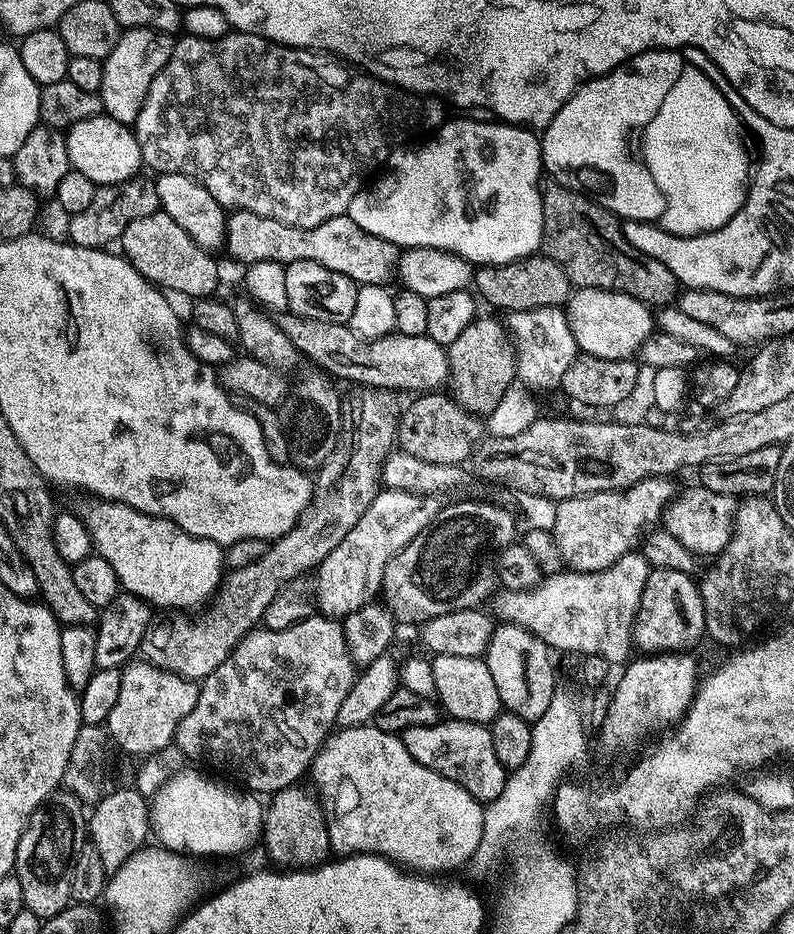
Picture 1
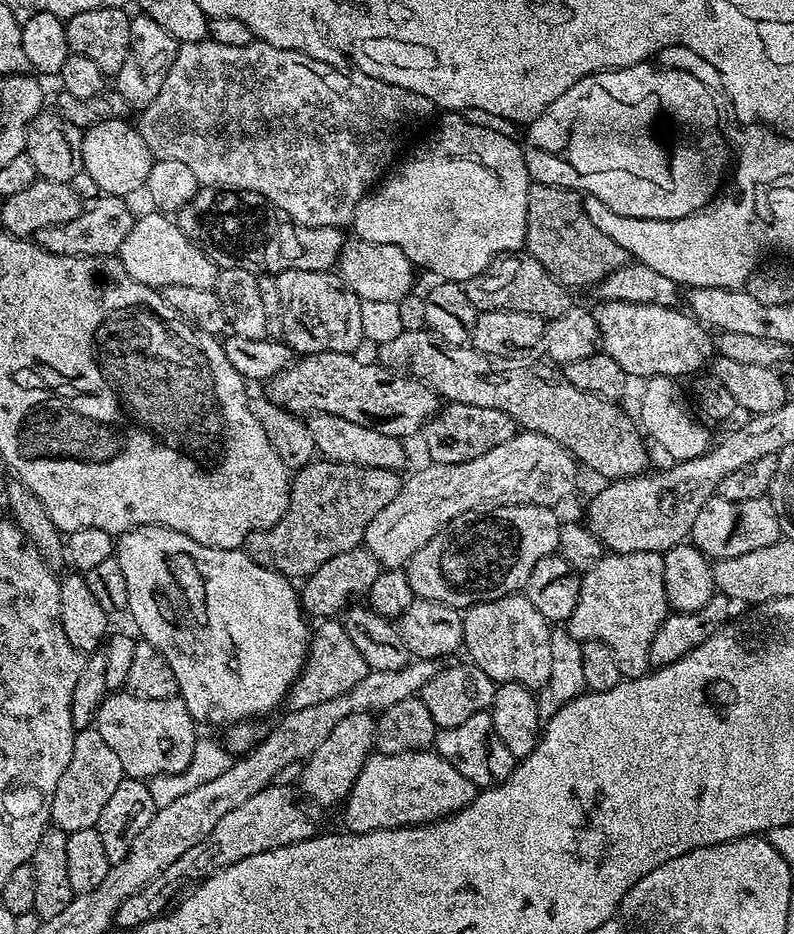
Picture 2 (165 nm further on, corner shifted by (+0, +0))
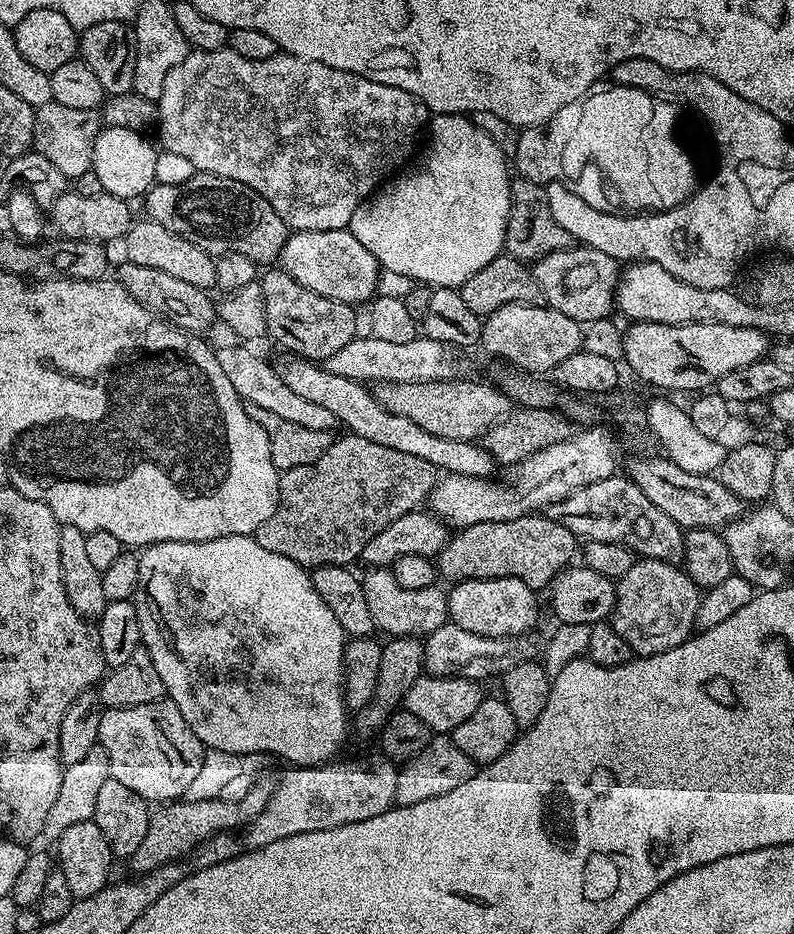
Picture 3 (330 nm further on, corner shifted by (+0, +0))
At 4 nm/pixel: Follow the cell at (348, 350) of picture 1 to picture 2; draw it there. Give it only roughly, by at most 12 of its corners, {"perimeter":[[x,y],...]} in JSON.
{"perimeter":[[427,330],[378,362],[441,401],[502,410],[605,481],[649,445],[619,403],[551,363],[507,360]]}

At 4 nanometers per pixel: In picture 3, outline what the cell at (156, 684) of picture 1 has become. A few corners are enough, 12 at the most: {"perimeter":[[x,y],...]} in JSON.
{"perimeter":[[167,698],[104,708],[109,777],[179,801],[206,751]]}

